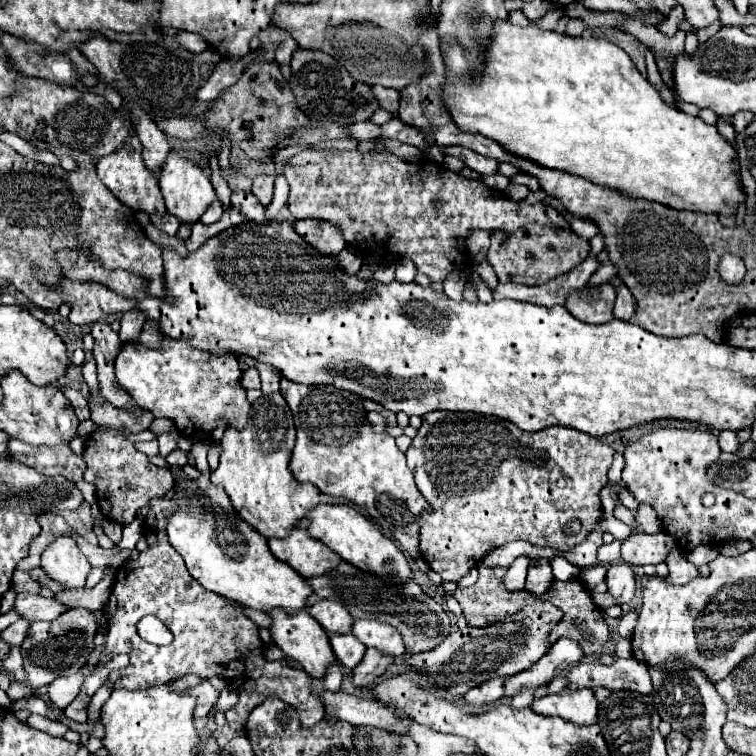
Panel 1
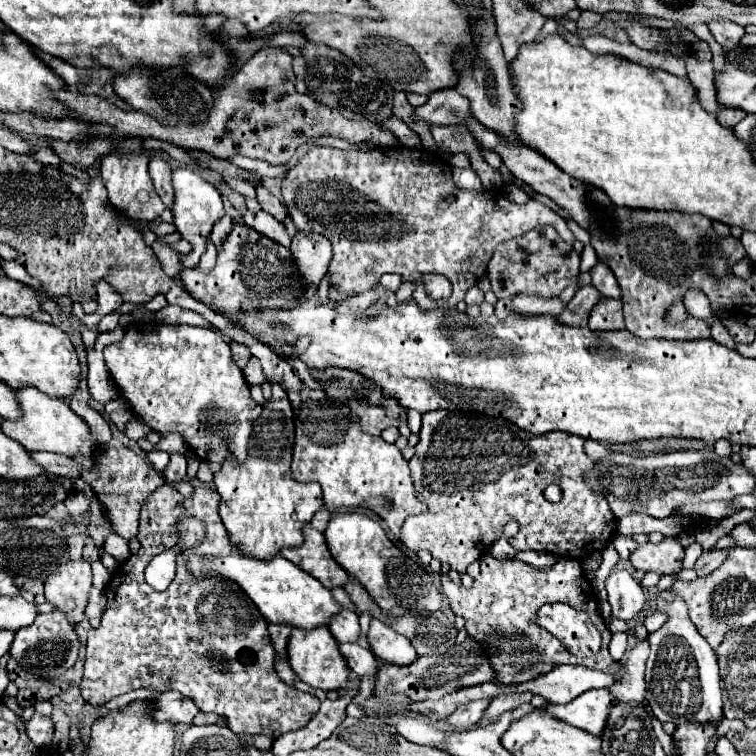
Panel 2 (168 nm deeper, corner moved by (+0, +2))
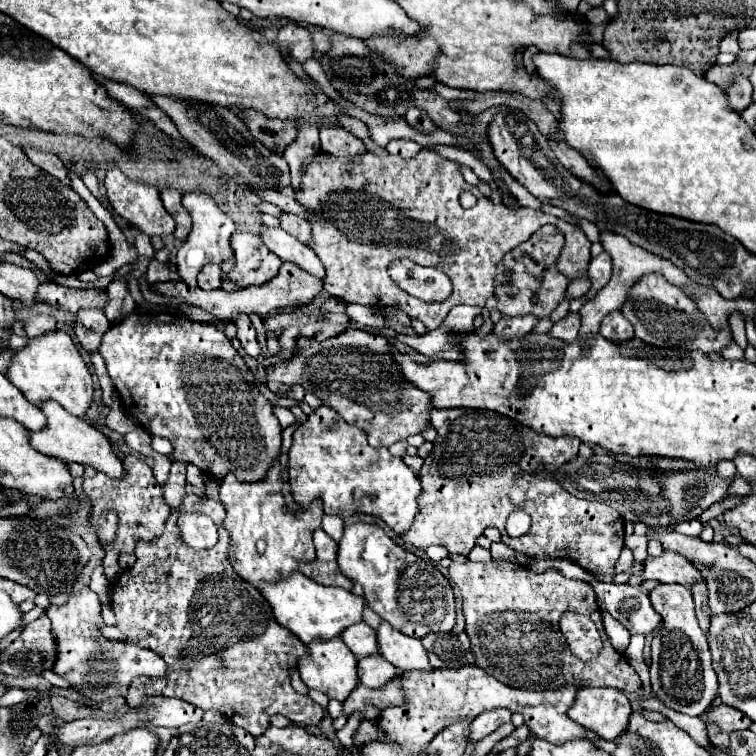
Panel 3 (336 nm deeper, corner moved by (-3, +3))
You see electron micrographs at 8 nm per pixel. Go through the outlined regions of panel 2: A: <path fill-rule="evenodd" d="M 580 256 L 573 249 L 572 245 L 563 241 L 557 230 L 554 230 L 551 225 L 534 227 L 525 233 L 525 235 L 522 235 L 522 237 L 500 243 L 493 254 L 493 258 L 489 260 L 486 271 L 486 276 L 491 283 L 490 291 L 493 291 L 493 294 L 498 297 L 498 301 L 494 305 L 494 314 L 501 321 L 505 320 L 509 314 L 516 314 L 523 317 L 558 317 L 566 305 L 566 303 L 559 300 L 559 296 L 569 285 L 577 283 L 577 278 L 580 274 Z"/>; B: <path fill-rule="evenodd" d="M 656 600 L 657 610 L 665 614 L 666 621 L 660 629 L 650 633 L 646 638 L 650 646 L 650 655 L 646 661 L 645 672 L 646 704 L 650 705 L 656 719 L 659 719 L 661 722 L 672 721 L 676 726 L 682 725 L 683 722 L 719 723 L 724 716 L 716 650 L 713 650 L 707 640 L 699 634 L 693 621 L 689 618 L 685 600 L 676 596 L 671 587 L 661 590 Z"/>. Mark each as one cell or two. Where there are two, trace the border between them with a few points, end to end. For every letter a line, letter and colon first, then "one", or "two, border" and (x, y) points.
A: two, border (558, 296), (545, 298), (536, 294), (520, 293), (498, 299)
B: one

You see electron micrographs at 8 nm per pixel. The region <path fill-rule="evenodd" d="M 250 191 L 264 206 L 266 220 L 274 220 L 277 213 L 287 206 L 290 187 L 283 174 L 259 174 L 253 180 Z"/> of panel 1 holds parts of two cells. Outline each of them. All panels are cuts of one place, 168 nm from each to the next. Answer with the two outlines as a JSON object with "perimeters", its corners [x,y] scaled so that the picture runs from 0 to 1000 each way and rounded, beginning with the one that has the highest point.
{"perimeters":[[[[351,228],[343,230],[343,233],[337,234],[335,238],[331,253],[333,253],[335,258],[340,261],[348,272],[356,271],[356,269],[358,269],[362,258],[364,235],[365,230],[356,230],[356,228]]],[[[374,230],[365,231],[362,239],[362,258],[356,271],[349,272],[352,291],[362,291],[366,282],[380,272],[384,247],[380,243],[378,234]]]]}

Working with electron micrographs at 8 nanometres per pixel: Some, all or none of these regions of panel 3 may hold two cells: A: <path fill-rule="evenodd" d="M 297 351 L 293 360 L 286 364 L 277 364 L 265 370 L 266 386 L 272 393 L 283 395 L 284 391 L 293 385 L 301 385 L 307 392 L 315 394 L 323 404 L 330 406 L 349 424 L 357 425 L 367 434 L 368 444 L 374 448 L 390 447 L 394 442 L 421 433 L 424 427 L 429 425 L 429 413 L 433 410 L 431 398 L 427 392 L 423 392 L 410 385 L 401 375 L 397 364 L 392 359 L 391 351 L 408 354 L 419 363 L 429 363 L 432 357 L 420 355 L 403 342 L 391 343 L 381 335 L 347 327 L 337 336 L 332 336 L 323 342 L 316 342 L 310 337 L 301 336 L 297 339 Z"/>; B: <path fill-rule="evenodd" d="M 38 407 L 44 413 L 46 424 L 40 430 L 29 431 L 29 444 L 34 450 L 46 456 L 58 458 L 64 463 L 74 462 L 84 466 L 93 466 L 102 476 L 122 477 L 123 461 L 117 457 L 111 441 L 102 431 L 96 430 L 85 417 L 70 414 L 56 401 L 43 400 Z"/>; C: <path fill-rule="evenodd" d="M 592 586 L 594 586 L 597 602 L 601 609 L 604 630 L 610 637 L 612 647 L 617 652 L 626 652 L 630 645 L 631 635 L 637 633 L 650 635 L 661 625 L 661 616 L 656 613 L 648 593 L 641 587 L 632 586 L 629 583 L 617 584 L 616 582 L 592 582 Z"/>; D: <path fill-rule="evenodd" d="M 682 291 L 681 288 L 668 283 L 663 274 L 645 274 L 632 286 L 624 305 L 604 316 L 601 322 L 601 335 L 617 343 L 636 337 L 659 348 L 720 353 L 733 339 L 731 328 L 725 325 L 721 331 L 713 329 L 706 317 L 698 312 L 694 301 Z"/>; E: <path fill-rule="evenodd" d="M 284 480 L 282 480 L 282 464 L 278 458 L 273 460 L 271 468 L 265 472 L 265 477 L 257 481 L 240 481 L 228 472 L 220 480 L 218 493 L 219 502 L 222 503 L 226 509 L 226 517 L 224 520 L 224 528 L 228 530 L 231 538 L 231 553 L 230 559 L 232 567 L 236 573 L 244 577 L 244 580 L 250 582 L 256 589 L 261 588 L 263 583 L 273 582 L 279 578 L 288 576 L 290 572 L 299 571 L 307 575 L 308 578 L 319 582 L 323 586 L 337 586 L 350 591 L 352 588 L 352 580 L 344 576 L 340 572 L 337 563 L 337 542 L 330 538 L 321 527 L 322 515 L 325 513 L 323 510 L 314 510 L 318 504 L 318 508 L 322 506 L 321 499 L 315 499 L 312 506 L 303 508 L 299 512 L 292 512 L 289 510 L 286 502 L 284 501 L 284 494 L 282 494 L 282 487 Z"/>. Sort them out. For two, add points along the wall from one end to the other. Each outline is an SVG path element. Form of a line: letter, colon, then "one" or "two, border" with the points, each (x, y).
A: one
B: one
C: two, border (601, 611), (605, 609), (626, 628), (630, 635)
D: two, border (620, 309), (621, 313), (632, 325), (635, 336)
E: two, border (320, 527), (312, 533), (314, 558), (312, 560), (300, 561), (296, 565), (297, 570)

